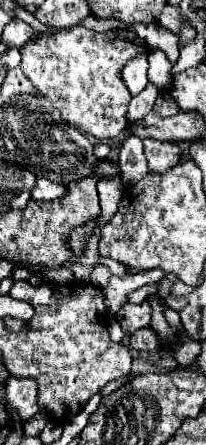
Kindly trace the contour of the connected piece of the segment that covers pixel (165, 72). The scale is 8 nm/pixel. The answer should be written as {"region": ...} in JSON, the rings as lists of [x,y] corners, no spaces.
{"region":[[[151,49],[149,53],[149,71],[147,71],[147,77],[151,83],[159,87],[162,91],[162,87],[169,86],[172,82],[171,69],[173,64],[167,59],[163,51],[159,49]]]}

